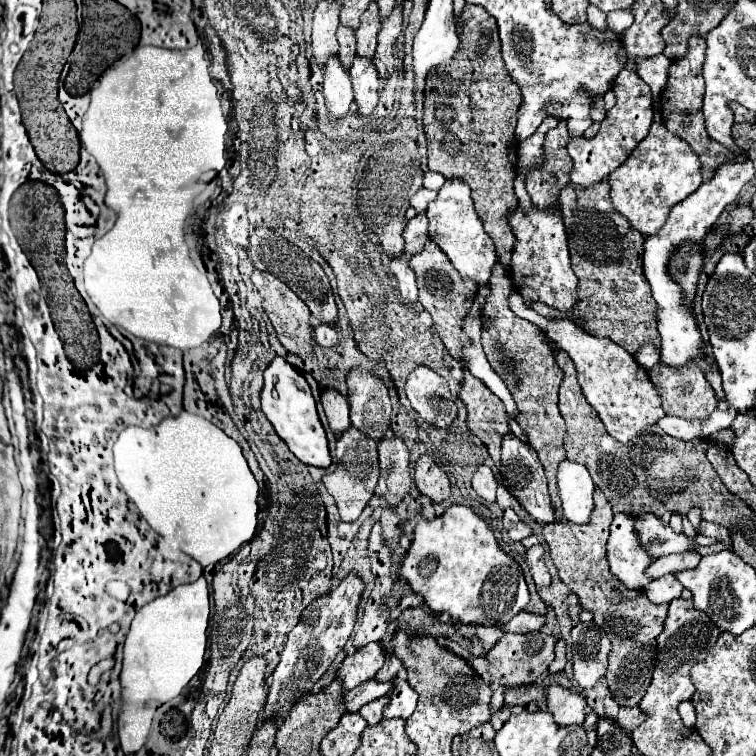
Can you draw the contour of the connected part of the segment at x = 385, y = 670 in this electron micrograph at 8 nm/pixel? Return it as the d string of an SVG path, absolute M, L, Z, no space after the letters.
M391 656L391 658L387 658L387 660L385 660L383 668L377 672L375 680L379 680L379 682L387 682L387 680L395 678L395 676L399 674L399 670L401 670L401 668L403 668L403 664L399 662L399 658L397 658L397 656Z

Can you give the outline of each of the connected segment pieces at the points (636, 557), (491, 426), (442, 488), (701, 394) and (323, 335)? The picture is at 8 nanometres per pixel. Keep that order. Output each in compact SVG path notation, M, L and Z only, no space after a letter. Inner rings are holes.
M623 514L623 530L615 530L607 542L607 560L613 574L631 590L645 590L649 580L645 568L651 564L649 554L639 546L633 532L633 516Z
M465 374L465 382L459 392L459 400L467 406L467 428L487 446L495 466L499 466L499 452L503 434L509 432L507 412L503 402L483 386L471 374Z
M421 456L417 460L415 482L417 482L419 492L435 504L445 502L451 496L451 486L449 486L447 474L429 456Z
M659 362L657 366L651 368L649 378L651 382L655 382L657 390L661 392L663 410L669 416L679 416L679 418L689 418L689 420L707 420L711 412L717 408L717 396L699 366L687 366L683 370L669 370L669 366L663 366Z
M317 324L313 330L313 336L315 336L315 342L323 348L337 344L337 330L331 324Z

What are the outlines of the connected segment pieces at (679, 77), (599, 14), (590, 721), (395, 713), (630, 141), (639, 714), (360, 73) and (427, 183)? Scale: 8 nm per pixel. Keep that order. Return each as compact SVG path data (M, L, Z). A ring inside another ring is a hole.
M689 38L689 52L685 58L675 60L671 64L669 72L669 84L661 94L661 116L667 126L667 130L679 138L683 138L699 156L701 160L701 176L703 182L707 182L713 174L713 170L733 154L729 150L723 150L717 142L711 142L707 130L705 130L705 120L701 114L701 102L703 102L703 92L705 92L705 82L701 76L701 68L705 62L705 40L703 38Z
M595 6L587 8L587 22L597 30L607 30L607 14Z
M595 712L587 714L585 716L585 730L587 730L587 740L589 740L589 746L595 746L595 740L597 740L597 720L599 716Z
M397 676L393 680L393 690L389 694L389 704L383 710L383 718L407 718L417 704L417 692L407 684L405 678Z
M625 66L617 78L615 78L615 96L617 104L607 112L605 120L601 122L599 132L593 138L571 138L567 150L573 158L573 170L571 170L571 182L577 186L591 186L601 180L605 180L619 164L623 164L631 150L643 140L643 136L649 134L649 128L653 124L653 110L651 110L651 90L649 86L639 78L639 74Z
M633 706L633 708L619 708L617 724L623 726L625 730L635 730L635 726L639 726L645 718L647 718L647 714L645 714L639 706Z
M355 58L349 70L353 92L355 92L355 104L361 116L369 116L373 108L377 106L377 88L379 88L379 78L373 62L367 62L363 58Z
M427 170L425 174L423 174L423 186L425 188L439 188L439 186L443 186L447 182L447 178L443 176L443 174L437 174L437 172L431 172L431 170Z

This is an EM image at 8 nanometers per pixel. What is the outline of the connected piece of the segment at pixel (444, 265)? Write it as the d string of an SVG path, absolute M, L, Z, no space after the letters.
M427 240L423 252L411 256L409 266L417 274L419 300L423 304L423 308L433 316L433 324L435 324L435 330L437 330L441 342L445 344L447 352L455 360L459 360L459 350L461 350L463 342L467 342L467 338L463 338L461 324L463 324L467 310L471 308L471 304L477 296L477 282L467 282L467 280L459 278L459 272L453 268L447 254L439 246L435 246L433 240Z

